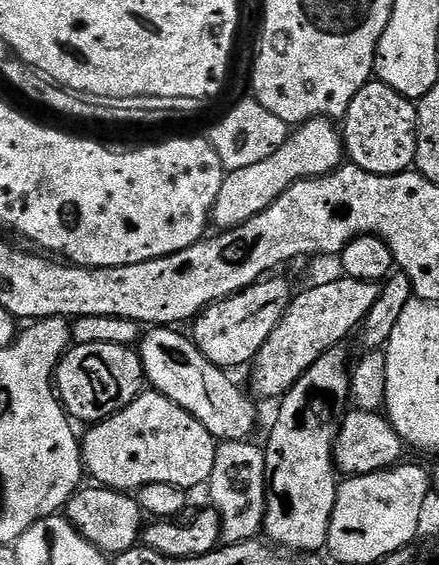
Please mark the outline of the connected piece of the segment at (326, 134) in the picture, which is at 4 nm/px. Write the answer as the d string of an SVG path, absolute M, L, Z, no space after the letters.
M323 117L305 121L290 132L283 147L275 149L271 156L264 157L259 163L251 163L251 167L228 170L213 204L212 224L218 225L216 228L221 231L234 229L236 225L247 223L247 219L271 207L271 203L275 203L275 199L279 199L279 195L283 195L283 191L287 191L297 181L323 177L338 168L346 152L342 130L333 125L336 124L332 120Z

